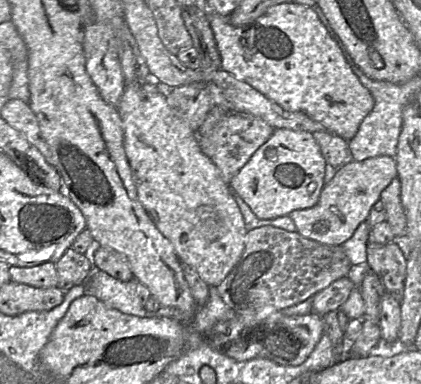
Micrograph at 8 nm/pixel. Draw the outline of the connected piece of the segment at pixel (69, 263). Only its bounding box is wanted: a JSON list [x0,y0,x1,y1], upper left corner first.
[55,247,92,291]

